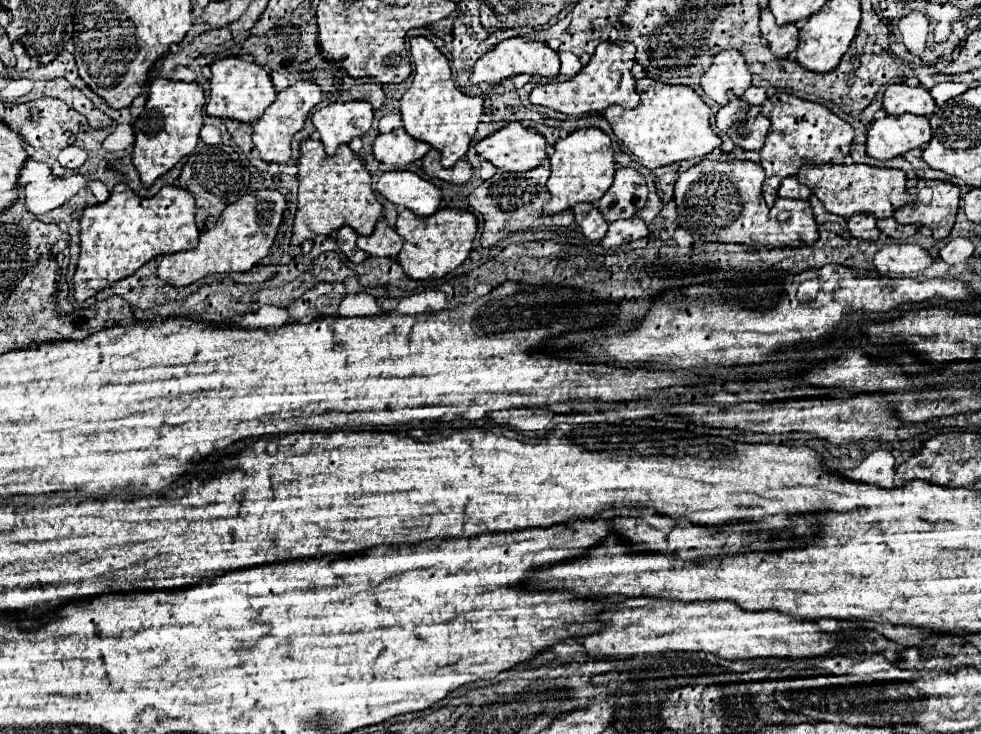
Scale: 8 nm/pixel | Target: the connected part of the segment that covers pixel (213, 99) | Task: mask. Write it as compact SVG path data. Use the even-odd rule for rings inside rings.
M223 57L211 63L211 91L205 107L207 115L221 119L237 119L253 123L275 101L275 87L265 67L245 61L241 57Z

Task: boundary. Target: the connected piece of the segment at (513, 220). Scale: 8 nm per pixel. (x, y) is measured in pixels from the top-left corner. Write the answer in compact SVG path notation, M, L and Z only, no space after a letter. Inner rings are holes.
M539 165L531 171L525 171L525 173L503 173L503 171L497 171L491 179L483 181L477 189L471 191L471 195L467 197L471 209L475 213L481 213L483 215L483 233L481 233L481 245L483 247L495 247L501 239L505 239L509 233L515 233L515 231L529 231L529 229L535 229L535 227L567 227L573 223L575 215L571 209L565 209L557 215L545 215L543 207L545 203L549 203L551 195L545 187L547 179L549 179L551 171L549 167L545 165Z

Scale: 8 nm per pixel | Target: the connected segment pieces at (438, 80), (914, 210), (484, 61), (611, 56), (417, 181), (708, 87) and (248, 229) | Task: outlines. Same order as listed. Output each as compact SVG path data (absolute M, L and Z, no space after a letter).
M411 37L411 55L415 63L413 83L399 101L405 131L437 149L441 153L441 165L451 167L469 149L483 113L483 99L467 97L455 87L447 57L427 37Z
M927 181L923 187L917 187L917 201L911 205L905 205L895 211L895 219L899 223L913 223L913 225L927 225L933 231L935 239L947 237L953 229L955 215L959 207L959 187L953 183L943 181Z
M511 37L495 45L491 51L487 51L473 67L471 83L499 83L507 77L529 73L529 75L543 75L543 77L555 77L559 73L559 55L545 43L537 41L525 41L523 37Z
M603 41L601 45L597 45L591 61L569 81L565 83L547 83L547 85L537 85L529 99L533 105L545 105L551 107L555 111L567 113L567 115L583 115L589 111L605 111L609 105L621 105L625 109L635 109L639 105L639 95L635 91L635 77L631 75L631 67L635 63L635 45L633 43L611 43L611 41Z
M387 171L377 181L377 191L395 205L407 207L419 217L429 217L439 209L441 191L411 171Z
M737 49L715 55L713 65L701 77L701 87L719 105L729 103L727 91L733 91L737 97L741 97L743 91L751 87L751 73L743 55Z
M265 191L263 195L251 193L241 197L237 203L227 205L223 209L221 217L215 223L215 229L201 233L199 245L195 249L163 255L157 267L157 275L173 287L185 287L213 273L249 271L255 263L259 263L269 253L283 211L285 211L285 197L279 191Z

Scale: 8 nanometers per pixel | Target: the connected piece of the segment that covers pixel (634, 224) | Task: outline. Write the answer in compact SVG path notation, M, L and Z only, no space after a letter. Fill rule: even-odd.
M629 217L629 219L619 219L609 223L609 231L605 235L605 239L601 239L601 245L605 249L611 247L619 247L625 243L631 243L635 239L647 237L647 225L639 219L639 217Z

